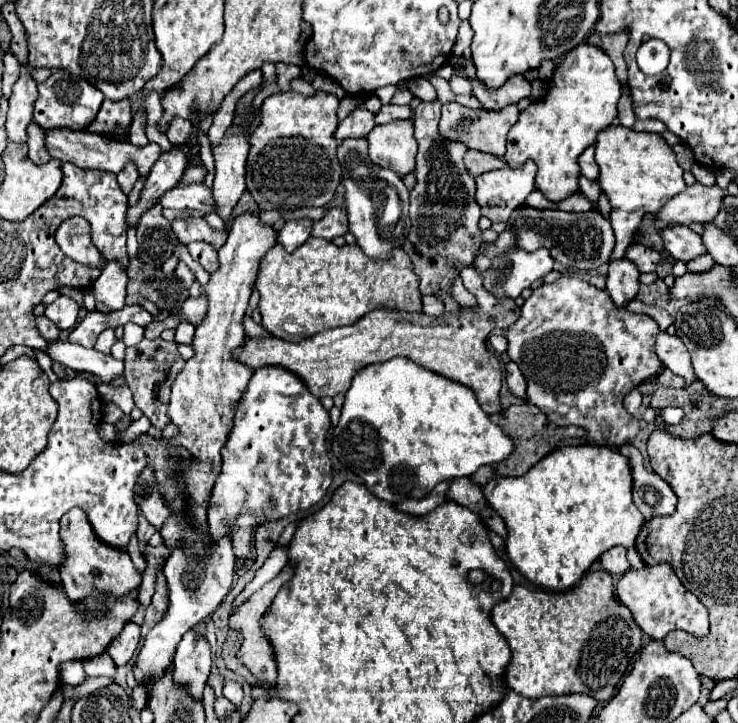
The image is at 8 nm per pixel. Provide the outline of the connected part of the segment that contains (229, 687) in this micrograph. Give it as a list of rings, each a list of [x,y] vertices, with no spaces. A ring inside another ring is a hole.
[[[225,680],[225,686],[223,686],[223,694],[235,704],[239,706],[241,700],[243,700],[243,688],[239,682],[231,682],[231,680]]]

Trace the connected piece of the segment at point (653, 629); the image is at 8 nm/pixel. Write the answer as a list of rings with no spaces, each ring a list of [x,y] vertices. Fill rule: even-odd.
[[[663,562],[647,566],[643,570],[625,572],[617,584],[617,592],[621,602],[629,606],[629,610],[633,612],[633,618],[639,624],[639,628],[655,640],[663,640],[667,632],[677,629],[695,634],[697,637],[706,636],[709,632],[707,608],[699,602],[699,598],[693,592],[689,592],[683,586],[671,564]]]

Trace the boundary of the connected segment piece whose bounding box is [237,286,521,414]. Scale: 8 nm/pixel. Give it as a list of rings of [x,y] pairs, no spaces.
[[[483,286],[475,288],[479,290],[477,308],[460,308],[458,316],[445,313],[441,318],[433,318],[423,312],[411,314],[411,312],[379,308],[365,314],[351,326],[331,328],[315,336],[303,338],[299,342],[289,342],[279,338],[265,338],[265,340],[249,338],[249,344],[243,346],[243,350],[239,350],[237,358],[253,368],[265,364],[277,364],[289,368],[291,372],[299,374],[305,380],[313,396],[323,398],[323,396],[335,396],[339,392],[345,392],[357,370],[369,364],[391,360],[395,356],[407,356],[427,370],[433,370],[445,378],[469,386],[477,394],[477,400],[487,414],[499,414],[503,412],[499,398],[499,390],[503,386],[503,372],[499,360],[487,348],[485,342],[493,328],[497,326],[509,328],[511,324],[515,324],[521,314],[521,308],[511,298],[495,298],[489,296],[487,292],[481,292],[481,288]]]

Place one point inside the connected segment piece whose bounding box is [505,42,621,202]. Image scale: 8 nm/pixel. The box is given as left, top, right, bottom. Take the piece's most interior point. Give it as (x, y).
(582, 97)

